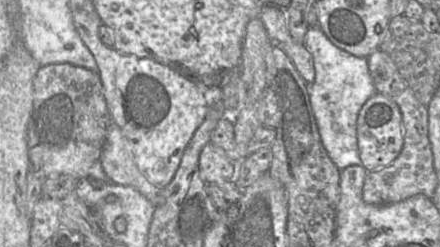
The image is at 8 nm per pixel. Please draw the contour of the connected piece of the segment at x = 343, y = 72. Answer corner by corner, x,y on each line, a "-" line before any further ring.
318,26
308,28
303,44
313,56
315,79
308,84
308,93
322,144
338,169
362,166
357,142
357,118
364,103
376,93
367,59
335,46

